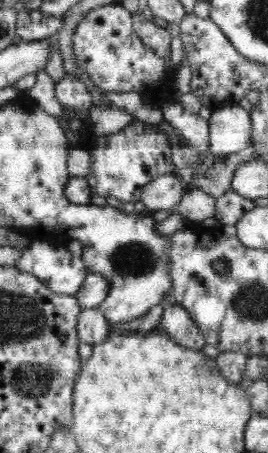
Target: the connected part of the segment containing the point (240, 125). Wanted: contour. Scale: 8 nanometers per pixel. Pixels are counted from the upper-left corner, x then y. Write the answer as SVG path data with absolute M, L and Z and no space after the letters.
M240 104L212 111L208 123L209 153L228 157L248 148L252 143L251 114Z

